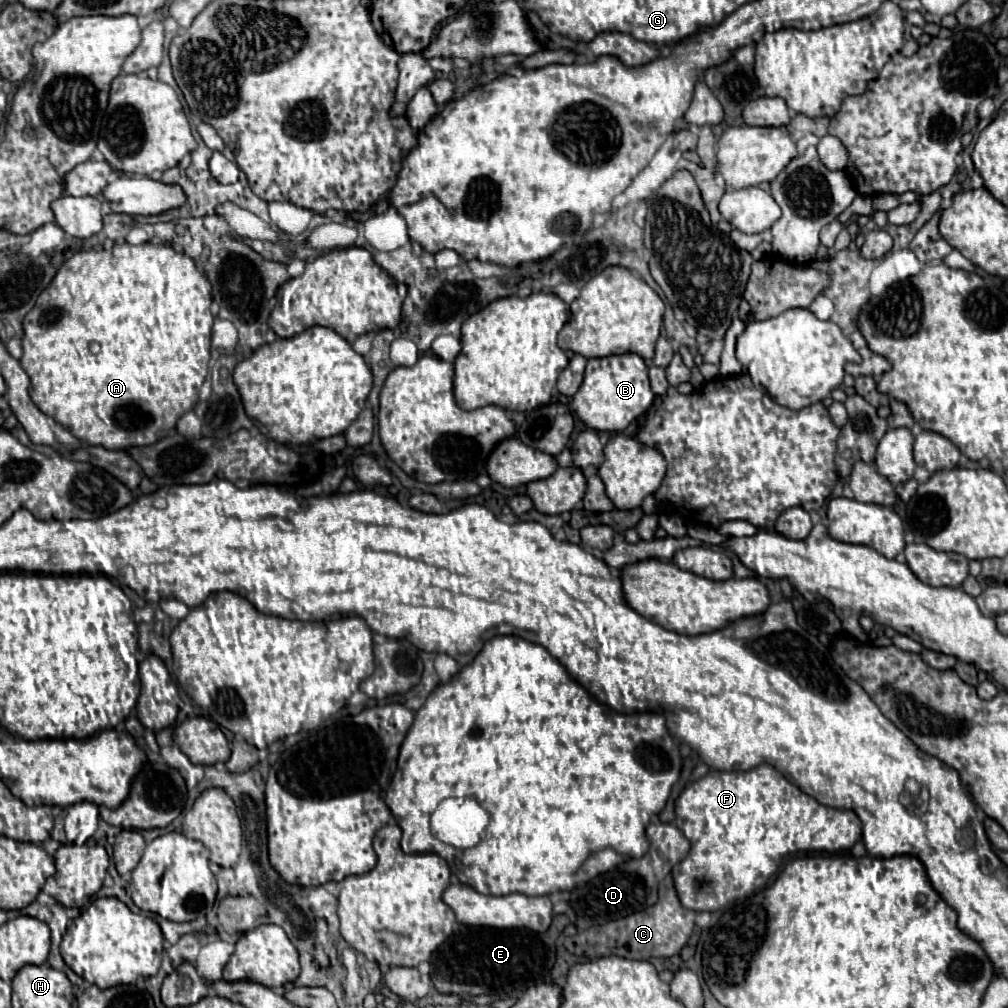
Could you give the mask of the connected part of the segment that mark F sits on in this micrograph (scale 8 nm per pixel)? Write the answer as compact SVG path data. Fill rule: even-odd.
M760 764L748 772L708 772L704 778L690 784L676 800L676 826L690 840L692 848L688 856L672 868L672 876L682 906L694 912L722 910L728 902L764 888L786 854L800 850L842 852L850 850L862 836L862 824L852 810L830 808L816 802L770 764Z

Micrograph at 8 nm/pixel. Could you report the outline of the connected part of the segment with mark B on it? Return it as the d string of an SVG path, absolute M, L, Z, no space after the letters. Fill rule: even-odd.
M638 354L590 358L580 390L572 398L572 410L592 430L624 432L654 402L648 382L648 364Z

